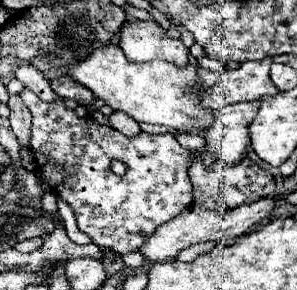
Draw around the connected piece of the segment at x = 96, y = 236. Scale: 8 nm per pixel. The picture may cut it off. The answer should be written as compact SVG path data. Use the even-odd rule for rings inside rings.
M23 88L21 98L33 114L29 148L35 154L45 182L73 208L79 230L85 232L93 244L121 254L127 268L141 268L145 260L141 256L141 244L145 244L161 224L173 220L193 202L187 174L189 164L193 164L193 152L183 148L169 132L139 132L129 138L91 118L77 118L73 110L63 106L61 98L45 104L27 88ZM115 158L127 164L123 178L109 170Z

